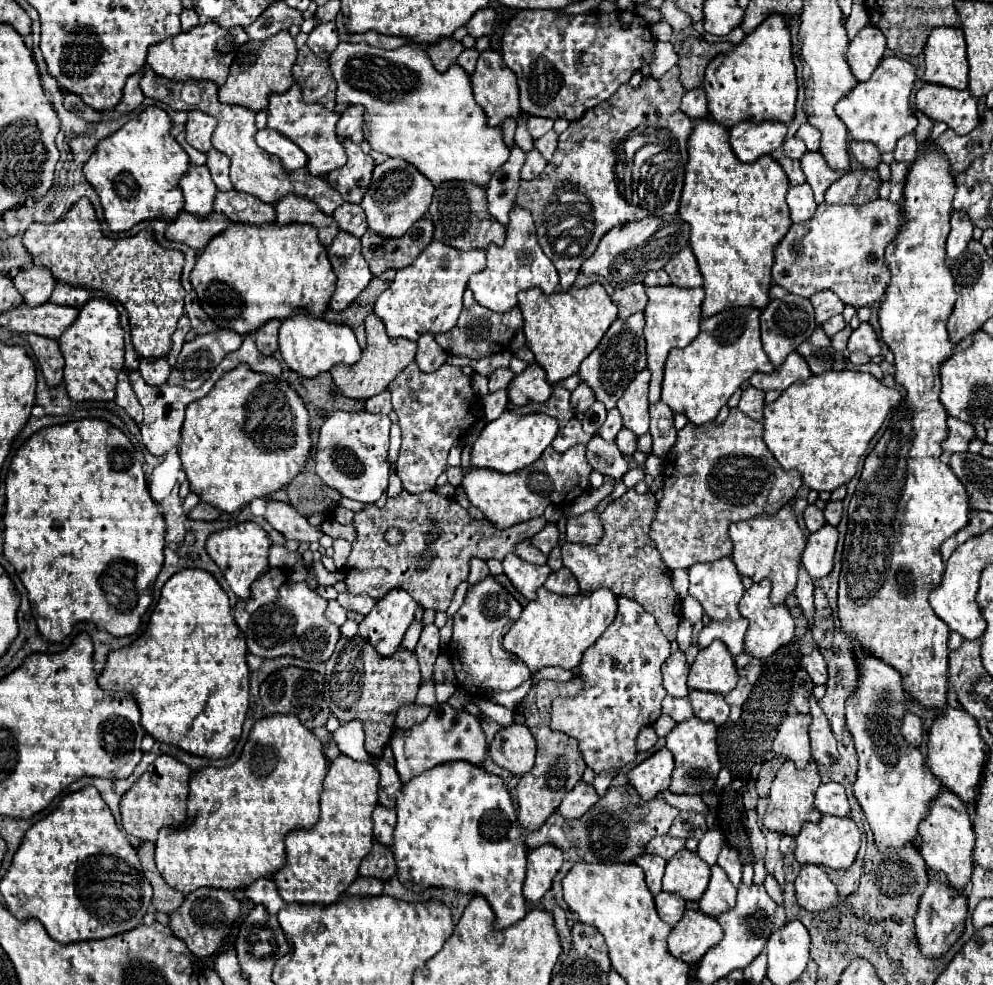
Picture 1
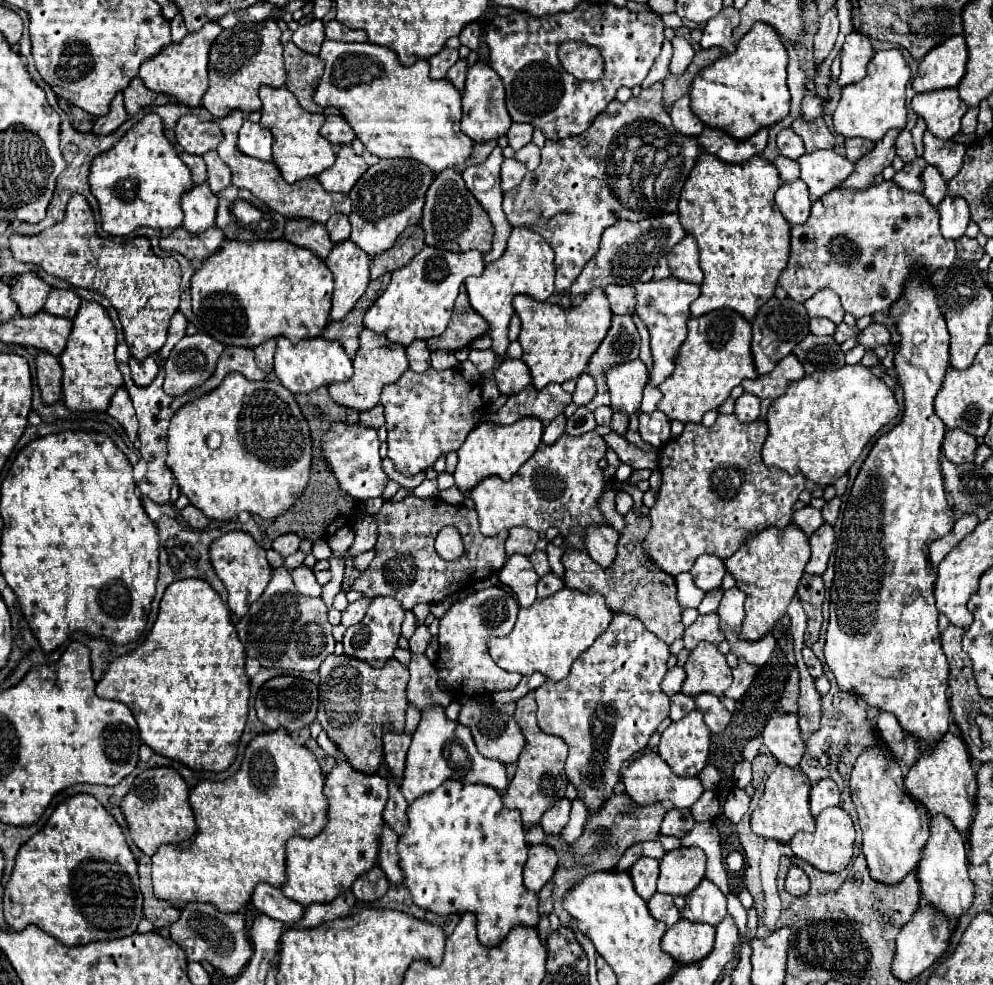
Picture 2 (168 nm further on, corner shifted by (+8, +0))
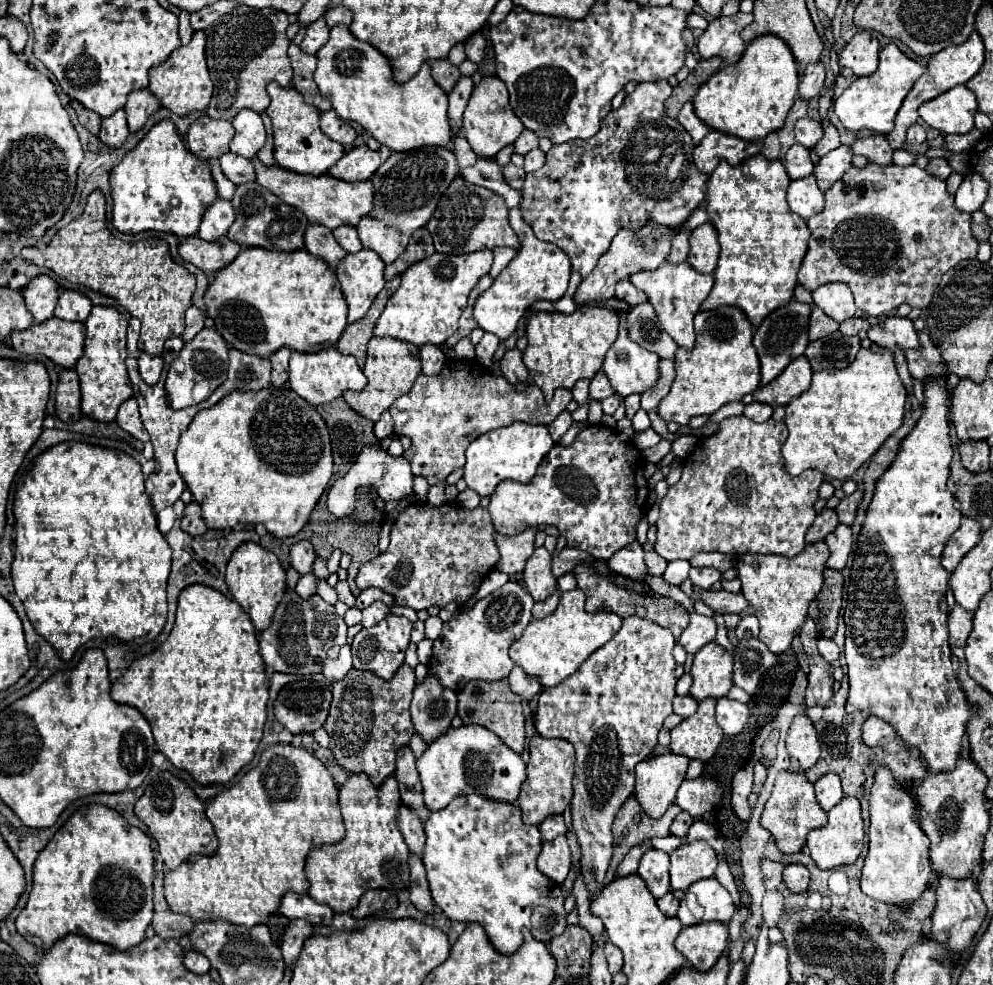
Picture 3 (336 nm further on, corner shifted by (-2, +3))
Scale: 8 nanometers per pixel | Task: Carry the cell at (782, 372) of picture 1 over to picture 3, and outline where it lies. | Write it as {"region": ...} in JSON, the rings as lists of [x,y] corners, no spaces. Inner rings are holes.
{"region":[[[797,357],[775,381],[771,381],[771,385],[759,387],[753,397],[755,401],[767,403],[771,407],[787,405],[791,399],[799,397],[799,393],[805,393],[809,389],[811,375],[813,371],[809,367],[809,361],[805,357]]]}

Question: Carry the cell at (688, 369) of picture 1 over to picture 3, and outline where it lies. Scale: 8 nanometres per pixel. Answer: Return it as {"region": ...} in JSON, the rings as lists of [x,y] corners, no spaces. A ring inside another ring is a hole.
{"region":[[[717,307],[711,311],[699,311],[695,315],[695,333],[697,341],[693,349],[677,349],[677,377],[671,391],[657,407],[661,419],[667,423],[675,421],[681,427],[687,427],[691,417],[713,415],[719,407],[731,401],[741,401],[743,395],[753,393],[759,387],[761,379],[759,359],[751,343],[753,327],[741,309]]]}

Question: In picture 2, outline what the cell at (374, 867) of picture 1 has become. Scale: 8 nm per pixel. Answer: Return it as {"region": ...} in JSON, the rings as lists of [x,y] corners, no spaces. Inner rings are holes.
{"region":[[[373,866],[371,870],[367,870],[365,874],[361,874],[355,882],[353,882],[353,894],[357,896],[357,900],[361,902],[373,902],[379,900],[381,896],[385,896],[389,888],[389,882],[385,878],[385,872],[379,866]]]}

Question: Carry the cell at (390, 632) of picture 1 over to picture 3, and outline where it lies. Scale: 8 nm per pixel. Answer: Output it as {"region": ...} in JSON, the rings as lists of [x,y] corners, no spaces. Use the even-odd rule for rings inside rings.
{"region":[[[387,615],[383,621],[379,621],[371,629],[363,629],[355,635],[351,651],[353,651],[353,667],[359,671],[369,671],[385,681],[389,681],[395,671],[403,665],[405,649],[411,641],[411,621],[407,617],[399,615]]]}

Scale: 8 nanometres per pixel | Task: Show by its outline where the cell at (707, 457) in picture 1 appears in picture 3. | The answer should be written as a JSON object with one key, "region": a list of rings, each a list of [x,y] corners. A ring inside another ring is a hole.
{"region":[[[741,415],[719,425],[719,433],[699,441],[685,461],[681,479],[661,499],[655,551],[667,561],[711,551],[731,557],[745,553],[799,555],[805,549],[805,533],[817,517],[813,505],[819,501],[823,473],[815,469],[799,477],[787,473],[781,455],[787,439],[783,421],[755,423]]]}

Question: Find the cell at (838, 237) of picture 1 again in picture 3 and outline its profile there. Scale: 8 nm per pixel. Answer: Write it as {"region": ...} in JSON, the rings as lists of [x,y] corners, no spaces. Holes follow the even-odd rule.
{"region":[[[867,163],[865,167],[857,169],[857,167],[851,167],[845,171],[845,175],[831,185],[831,189],[827,189],[825,193],[825,209],[821,213],[817,213],[815,217],[807,219],[807,225],[811,229],[811,239],[809,239],[809,251],[803,259],[803,265],[799,269],[799,283],[807,289],[807,291],[815,291],[817,287],[825,285],[825,283],[835,283],[835,281],[841,281],[841,283],[847,283],[855,295],[855,303],[857,307],[867,313],[867,315],[881,315],[881,313],[889,313],[893,307],[899,307],[903,303],[907,303],[909,307],[927,307],[941,277],[953,269],[959,261],[963,259],[973,259],[977,255],[977,241],[973,239],[973,233],[971,233],[971,215],[965,213],[965,211],[959,211],[955,207],[955,197],[947,191],[947,183],[945,179],[939,179],[931,173],[927,173],[925,169],[917,167],[917,165],[907,165],[907,167],[897,167],[897,165],[889,165],[889,167],[881,167],[881,165],[875,165],[875,163]]]}

